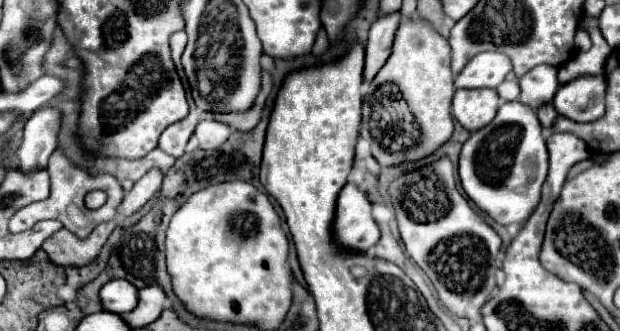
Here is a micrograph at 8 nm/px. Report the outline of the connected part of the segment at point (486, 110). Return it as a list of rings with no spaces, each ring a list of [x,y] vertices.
[[[475,88],[475,90],[457,90],[453,98],[453,116],[457,122],[469,130],[485,128],[499,110],[499,96],[491,88]]]

